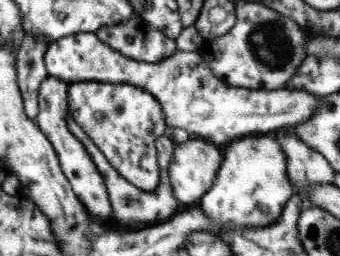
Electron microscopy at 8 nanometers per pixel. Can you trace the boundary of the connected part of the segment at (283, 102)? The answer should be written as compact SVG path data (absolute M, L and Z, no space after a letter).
M74 33L49 43L44 53L44 68L47 75L56 77L59 81L64 81L67 84L81 81L99 81L111 84L129 84L141 88L159 102L167 127L184 129L188 134L198 134L205 141L221 147L231 141L248 137L250 134L263 134L285 126L302 124L312 116L320 98L320 96L307 93L303 89L281 87L263 90L227 85L211 73L209 66L201 59L198 51L175 49L171 57L166 57L163 61L157 63L133 61L99 41L94 33Z

